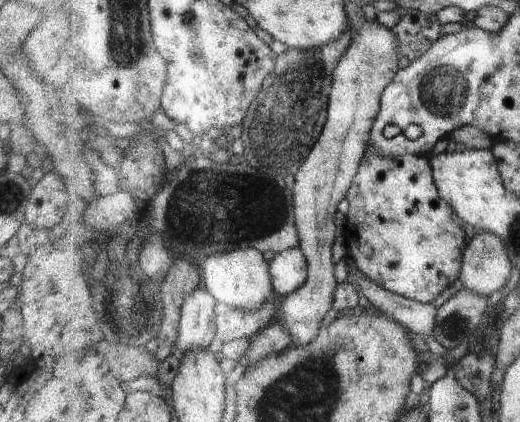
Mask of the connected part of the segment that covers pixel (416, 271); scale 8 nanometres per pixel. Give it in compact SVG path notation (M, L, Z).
M370 148L347 199L350 208L344 235L349 257L366 277L376 281L380 287L431 304L436 302L438 295L442 295L448 287L461 279L468 246L464 219L442 197L430 156L384 157L378 149Z

